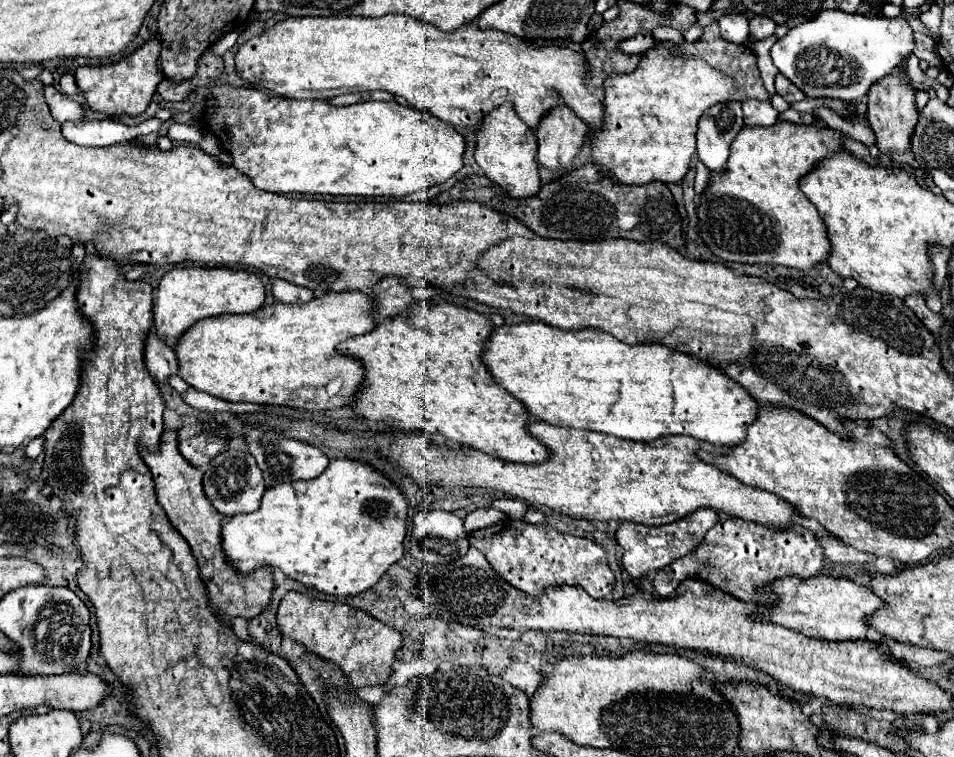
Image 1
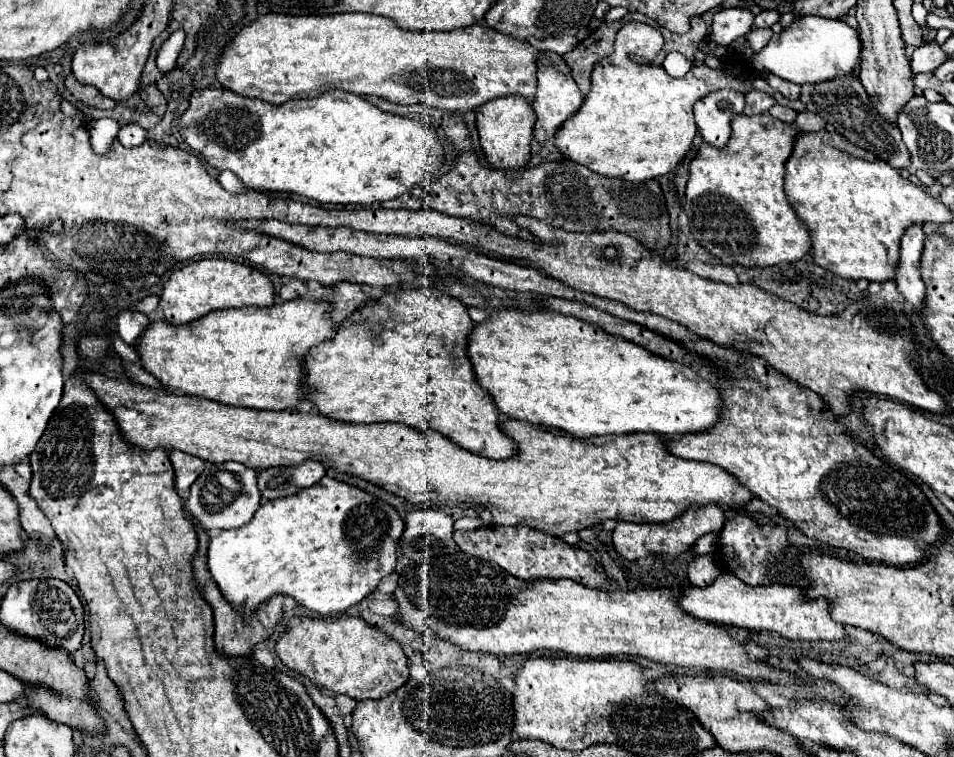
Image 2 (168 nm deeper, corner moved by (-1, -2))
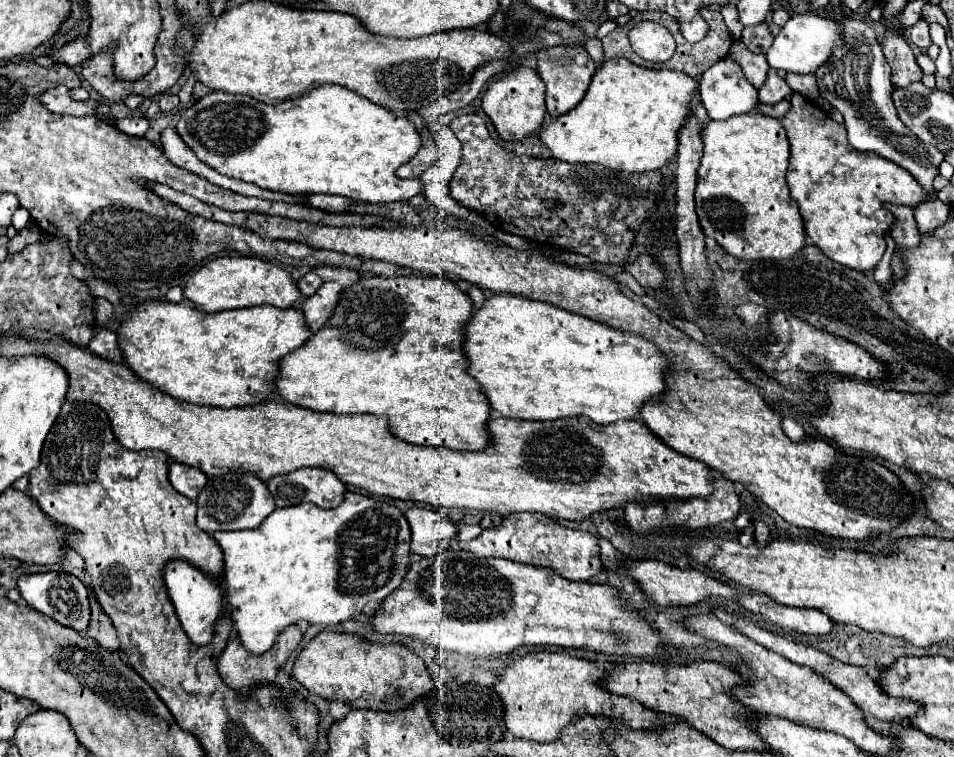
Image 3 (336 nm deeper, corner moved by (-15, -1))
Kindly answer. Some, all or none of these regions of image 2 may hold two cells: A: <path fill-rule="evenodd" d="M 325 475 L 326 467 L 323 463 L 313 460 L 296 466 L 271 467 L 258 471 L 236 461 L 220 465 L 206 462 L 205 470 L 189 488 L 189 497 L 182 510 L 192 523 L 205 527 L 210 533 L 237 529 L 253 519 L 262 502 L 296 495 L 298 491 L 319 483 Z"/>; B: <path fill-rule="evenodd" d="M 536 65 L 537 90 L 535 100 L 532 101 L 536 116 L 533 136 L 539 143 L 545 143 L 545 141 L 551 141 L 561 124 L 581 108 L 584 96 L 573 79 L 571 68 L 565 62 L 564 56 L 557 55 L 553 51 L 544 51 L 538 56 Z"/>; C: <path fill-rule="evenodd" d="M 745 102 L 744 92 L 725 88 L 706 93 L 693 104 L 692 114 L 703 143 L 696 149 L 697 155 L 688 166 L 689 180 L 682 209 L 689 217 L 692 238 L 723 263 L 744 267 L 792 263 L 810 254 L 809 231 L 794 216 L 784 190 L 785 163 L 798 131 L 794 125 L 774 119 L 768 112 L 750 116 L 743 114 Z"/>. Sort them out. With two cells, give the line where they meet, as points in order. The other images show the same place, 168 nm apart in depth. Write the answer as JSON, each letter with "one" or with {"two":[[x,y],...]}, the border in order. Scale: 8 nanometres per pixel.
{"A":{"two":[[258,471],[256,482],[262,501]]},"B":"one","C":{"two":[[742,114],[737,114],[730,121],[730,133],[724,145],[717,146],[702,141]]}}

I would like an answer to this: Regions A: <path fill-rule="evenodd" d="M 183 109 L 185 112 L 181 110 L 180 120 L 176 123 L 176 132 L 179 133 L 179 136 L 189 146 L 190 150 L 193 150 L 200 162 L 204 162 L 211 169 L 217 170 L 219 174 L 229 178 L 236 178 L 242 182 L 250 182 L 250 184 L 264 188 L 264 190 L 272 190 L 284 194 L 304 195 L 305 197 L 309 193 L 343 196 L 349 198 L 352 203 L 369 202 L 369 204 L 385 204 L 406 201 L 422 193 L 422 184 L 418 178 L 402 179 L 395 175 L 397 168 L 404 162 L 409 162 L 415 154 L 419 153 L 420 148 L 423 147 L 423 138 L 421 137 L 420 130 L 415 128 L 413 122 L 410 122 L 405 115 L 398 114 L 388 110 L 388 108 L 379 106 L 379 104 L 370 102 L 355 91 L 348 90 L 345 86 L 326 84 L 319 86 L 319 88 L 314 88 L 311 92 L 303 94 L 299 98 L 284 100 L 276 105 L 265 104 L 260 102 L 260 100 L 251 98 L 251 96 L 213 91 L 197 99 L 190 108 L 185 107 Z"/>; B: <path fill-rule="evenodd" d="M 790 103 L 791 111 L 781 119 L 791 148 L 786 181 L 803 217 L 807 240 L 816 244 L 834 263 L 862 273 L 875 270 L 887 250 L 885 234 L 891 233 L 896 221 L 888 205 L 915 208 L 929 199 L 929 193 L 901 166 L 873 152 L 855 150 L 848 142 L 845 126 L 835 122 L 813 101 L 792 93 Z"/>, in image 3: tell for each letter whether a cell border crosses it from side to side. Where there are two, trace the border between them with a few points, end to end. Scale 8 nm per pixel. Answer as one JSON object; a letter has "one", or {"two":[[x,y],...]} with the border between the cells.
{"A":"one","B":"one"}

